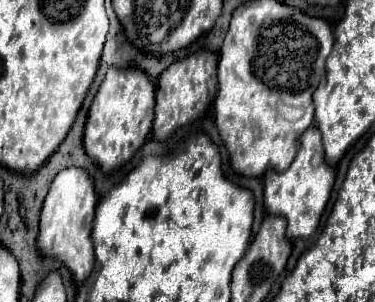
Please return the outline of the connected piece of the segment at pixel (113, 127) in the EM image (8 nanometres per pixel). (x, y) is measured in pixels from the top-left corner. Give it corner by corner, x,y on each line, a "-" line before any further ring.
110,68
100,90
96,92
84,130
84,150
98,162
104,174
128,162
138,148
148,140
154,120
154,84
138,68

